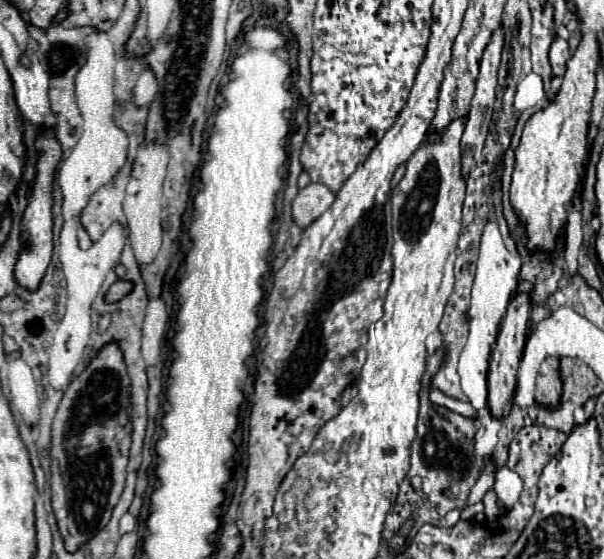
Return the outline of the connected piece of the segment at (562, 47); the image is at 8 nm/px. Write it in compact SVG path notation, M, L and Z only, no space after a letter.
M555 38L549 50L549 64L553 70L553 76L563 76L565 74L565 64L569 60L569 44L563 38Z

